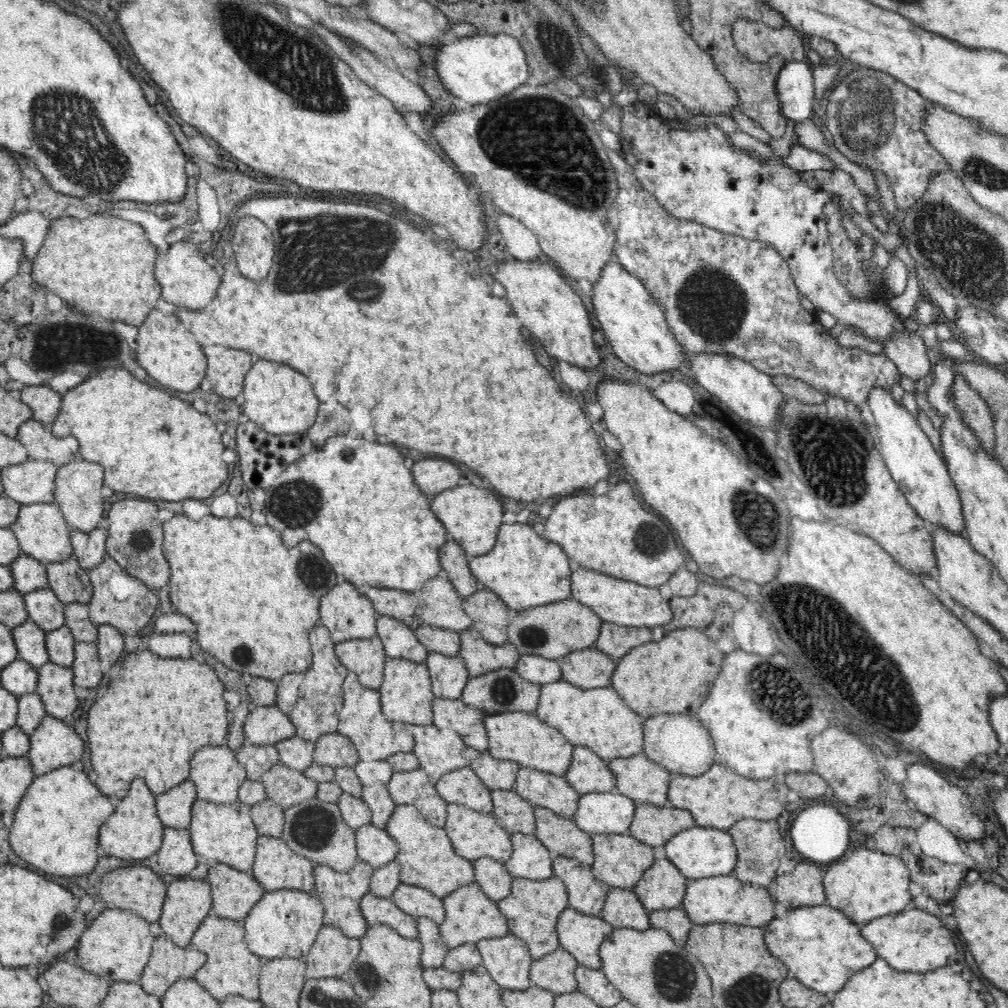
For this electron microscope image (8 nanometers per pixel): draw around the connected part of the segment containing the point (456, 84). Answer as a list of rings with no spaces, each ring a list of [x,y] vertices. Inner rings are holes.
[[[506,33],[452,38],[436,48],[436,74],[444,88],[470,105],[492,102],[510,94],[526,82],[532,82],[521,43]]]

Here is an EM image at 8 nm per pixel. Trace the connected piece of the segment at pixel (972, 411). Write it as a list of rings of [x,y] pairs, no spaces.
[[[954,374],[950,395],[958,407],[959,416],[976,433],[986,453],[995,456],[995,429],[993,413],[986,401],[967,383],[961,374]]]

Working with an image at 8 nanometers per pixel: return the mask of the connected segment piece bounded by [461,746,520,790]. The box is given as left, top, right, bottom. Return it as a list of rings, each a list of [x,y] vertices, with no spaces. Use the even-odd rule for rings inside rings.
[[[465,746],[461,755],[470,760],[469,767],[490,790],[510,790],[514,787],[520,765],[513,760],[498,760],[488,750]]]

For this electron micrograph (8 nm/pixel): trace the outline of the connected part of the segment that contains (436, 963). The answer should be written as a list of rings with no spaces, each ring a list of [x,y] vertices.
[[[415,918],[418,929],[417,939],[422,944],[421,964],[424,970],[436,970],[443,967],[449,947],[442,941],[439,924],[431,918]]]

